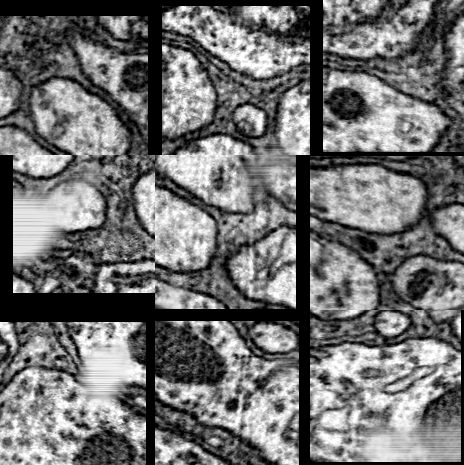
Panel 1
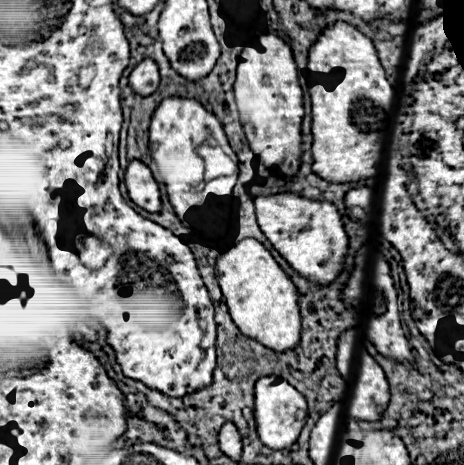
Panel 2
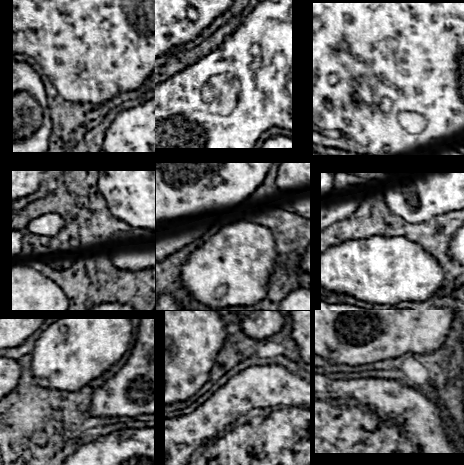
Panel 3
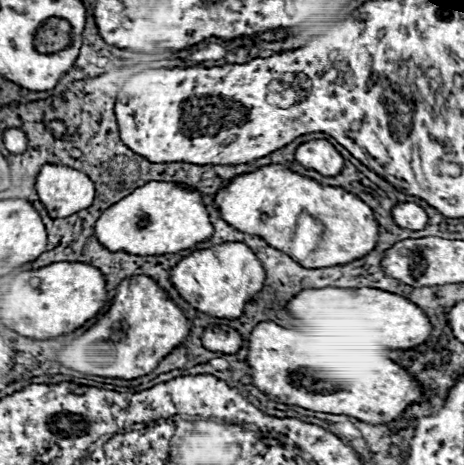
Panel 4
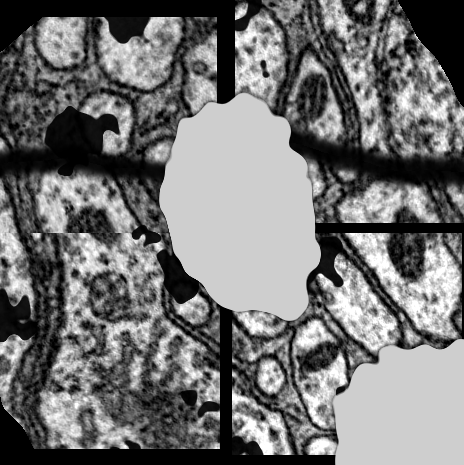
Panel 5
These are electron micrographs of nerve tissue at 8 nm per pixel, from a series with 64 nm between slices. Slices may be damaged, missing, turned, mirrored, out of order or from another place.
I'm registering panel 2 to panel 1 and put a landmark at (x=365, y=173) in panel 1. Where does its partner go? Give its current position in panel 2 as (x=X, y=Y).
(x=294, y=100)

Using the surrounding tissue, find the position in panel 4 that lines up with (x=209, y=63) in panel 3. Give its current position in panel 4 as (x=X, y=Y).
(x=288, y=62)

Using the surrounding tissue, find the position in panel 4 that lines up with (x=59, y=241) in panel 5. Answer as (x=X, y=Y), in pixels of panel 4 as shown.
(x=226, y=67)

